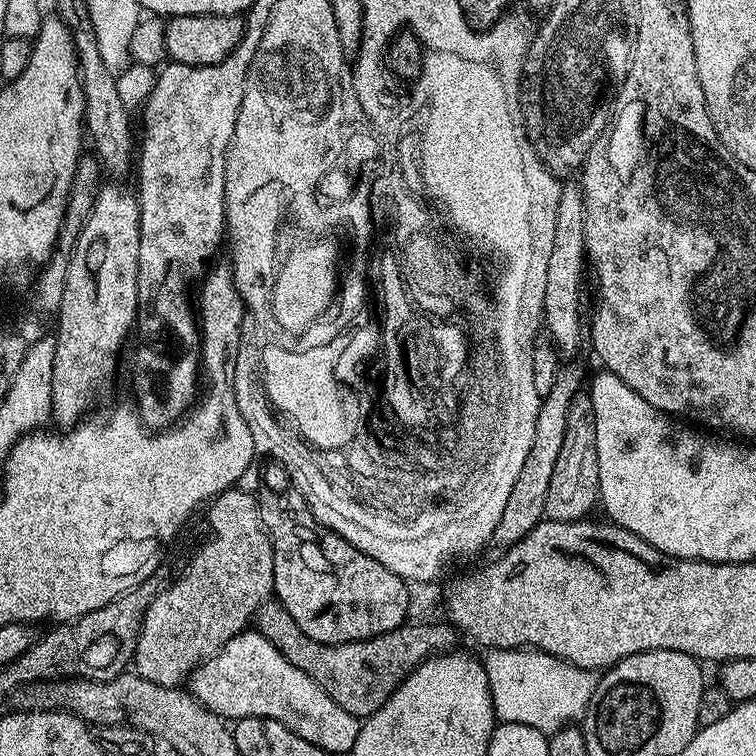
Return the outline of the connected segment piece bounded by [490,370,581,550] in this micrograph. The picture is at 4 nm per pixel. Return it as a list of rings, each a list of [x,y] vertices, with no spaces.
[[[568,370],[561,371],[550,389],[550,394],[543,397],[538,410],[538,426],[534,430],[534,442],[530,445],[530,454],[526,462],[522,462],[522,470],[518,478],[514,478],[514,490],[510,490],[510,498],[506,498],[506,506],[502,510],[502,518],[498,526],[494,526],[491,547],[506,550],[514,546],[534,526],[545,519],[544,507],[546,494],[550,494],[550,477],[554,475],[554,466],[558,463],[558,454],[562,454],[562,442],[566,442],[566,414],[570,410],[570,402],[581,391],[580,380]]]

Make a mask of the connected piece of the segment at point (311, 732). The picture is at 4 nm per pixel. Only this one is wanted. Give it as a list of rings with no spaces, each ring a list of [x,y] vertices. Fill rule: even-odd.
[[[258,630],[239,632],[222,650],[218,650],[209,660],[204,660],[193,670],[190,677],[190,691],[196,701],[206,705],[213,714],[228,722],[235,722],[242,718],[261,716],[282,722],[282,726],[289,728],[298,738],[306,738],[314,746],[322,750],[330,750],[333,754],[351,753],[354,742],[360,733],[361,721],[351,716],[314,678],[302,674],[298,666],[291,664],[277,648]]]

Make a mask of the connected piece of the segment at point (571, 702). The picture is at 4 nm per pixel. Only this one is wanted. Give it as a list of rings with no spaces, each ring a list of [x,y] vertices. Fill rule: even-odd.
[[[493,648],[483,657],[483,662],[486,678],[490,682],[492,705],[497,721],[502,724],[534,726],[534,730],[551,734],[575,725],[590,706],[590,698],[594,698],[598,676],[593,669],[579,668],[537,648]]]

